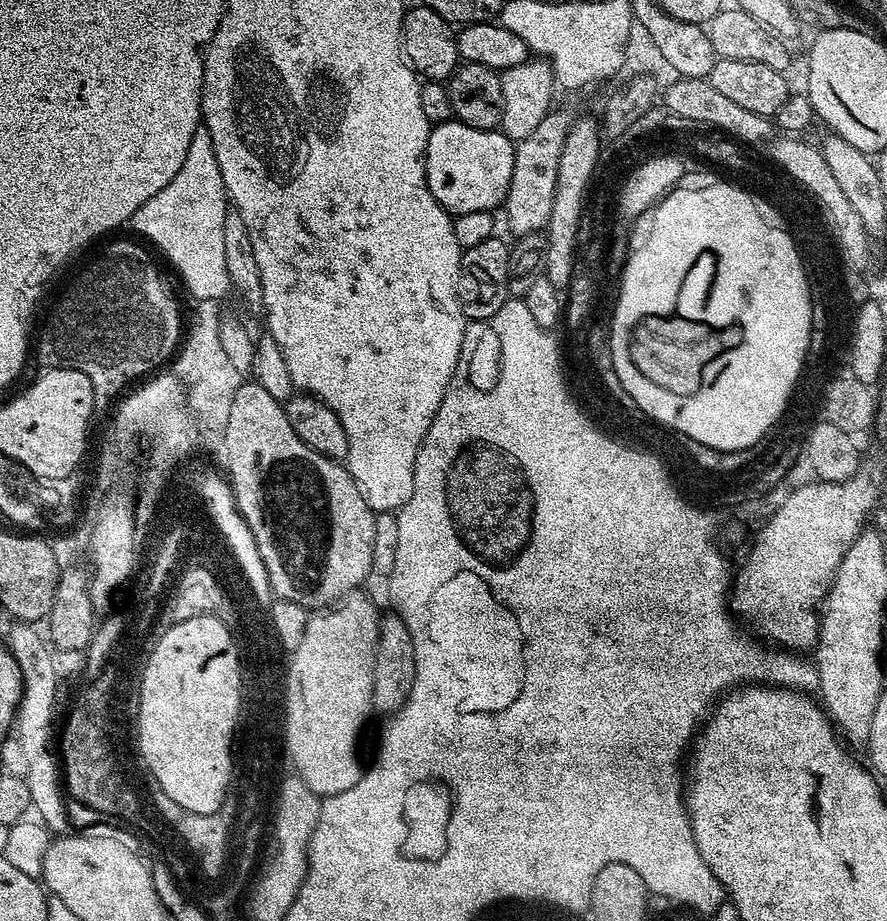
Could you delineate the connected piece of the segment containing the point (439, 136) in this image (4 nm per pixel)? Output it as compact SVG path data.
M459 122L437 124L429 131L424 169L430 194L453 217L499 209L514 174L516 144L503 132L483 132Z

